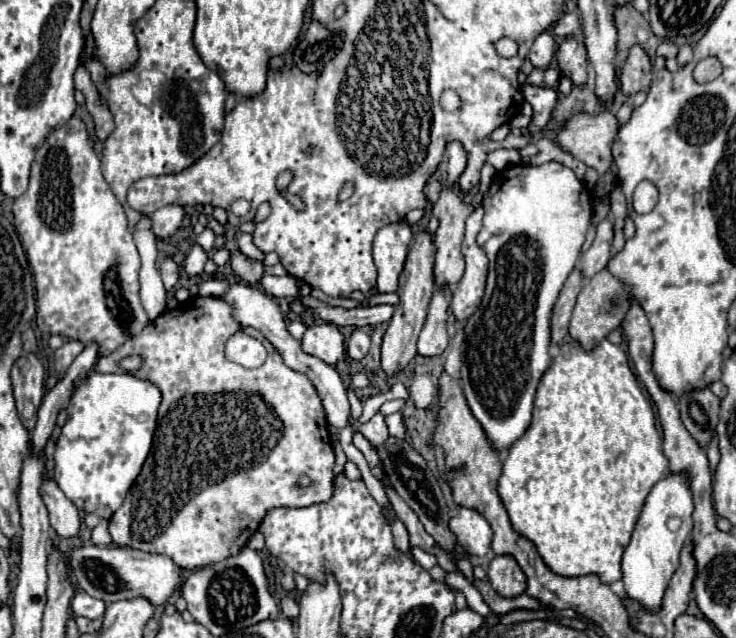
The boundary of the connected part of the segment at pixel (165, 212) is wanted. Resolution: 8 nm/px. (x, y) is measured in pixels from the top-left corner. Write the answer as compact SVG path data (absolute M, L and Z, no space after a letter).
M175 206L175 208L159 208L157 212L151 214L153 218L153 232L159 236L159 238L167 238L171 236L183 222L183 208L181 206Z

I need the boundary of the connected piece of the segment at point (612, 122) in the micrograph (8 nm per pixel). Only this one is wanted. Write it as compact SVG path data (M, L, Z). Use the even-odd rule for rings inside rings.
M601 110L597 114L579 112L579 114L571 116L565 122L565 126L557 132L555 144L559 148L563 148L565 152L569 152L579 162L583 162L585 166L591 166L599 174L603 174L609 170L609 164L611 164L611 144L613 144L615 134L617 134L617 120L609 110Z

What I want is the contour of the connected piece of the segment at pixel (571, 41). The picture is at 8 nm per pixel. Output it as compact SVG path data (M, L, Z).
M565 38L557 50L557 62L563 76L571 78L573 84L583 86L587 82L587 52L579 38Z

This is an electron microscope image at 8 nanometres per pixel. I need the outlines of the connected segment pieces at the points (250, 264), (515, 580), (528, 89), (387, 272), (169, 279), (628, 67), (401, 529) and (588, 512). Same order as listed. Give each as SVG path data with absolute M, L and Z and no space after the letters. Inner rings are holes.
M233 250L233 252L231 252L231 260L229 260L229 264L231 264L233 272L235 272L241 280L245 280L245 282L249 282L249 284L259 282L261 276L265 274L263 264L257 262L257 260L247 258L245 254L241 254L241 250Z
M495 556L487 570L493 590L505 598L525 592L525 574L513 556Z
M525 86L523 88L523 96L525 100L533 106L535 118L529 124L531 132L539 132L547 126L547 122L551 120L551 112L553 106L557 104L557 92L555 88L545 88L545 86Z
M399 220L383 226L373 242L373 258L379 270L377 292L395 292L397 278L403 270L405 254L411 244L413 232L407 220Z
M165 256L161 260L161 264L159 264L159 272L161 272L161 278L163 278L165 288L171 290L177 284L177 280L179 280L179 266L175 264L175 260L169 258L169 256Z
M635 44L629 50L629 58L625 66L621 68L621 76L619 76L621 92L629 96L639 90L647 90L651 84L651 76L653 76L653 66L649 62L649 56L641 46Z
M397 520L397 522L391 522L391 528L393 528L395 548L401 552L409 552L409 534L405 532L405 524L401 524L401 520Z
M601 340L597 344L595 350L585 352L577 342L565 342L559 350L559 354L553 358L553 364L549 366L549 370L543 374L539 388L537 388L537 396L535 396L535 406L533 406L533 422L529 426L529 430L509 448L505 462L503 462L503 474L499 478L499 496L509 512L509 520L513 524L513 530L519 532L521 536L529 538L539 556L543 558L543 562L549 566L551 572L559 574L559 576L585 576L585 574L597 574L599 580L603 584L611 584L621 580L623 572L621 572L621 556L631 540L635 522L641 514L645 496L649 494L649 490L653 488L653 484L661 478L665 478L671 470L669 470L669 462L663 454L663 446L661 446L661 436L657 434L655 428L655 414L653 408L649 404L649 400L643 396L639 380L635 378L635 374L629 368L629 360L627 354L621 346L611 344L609 340Z

